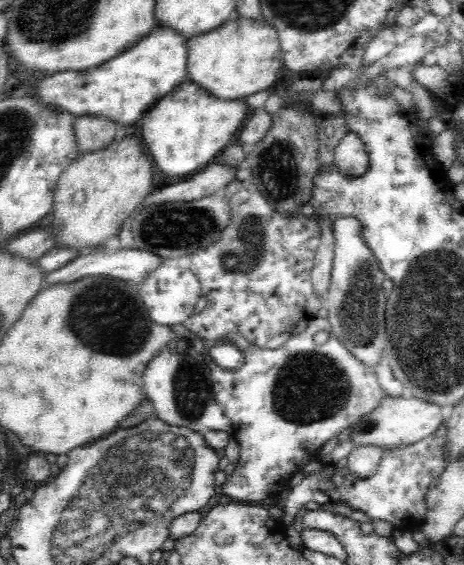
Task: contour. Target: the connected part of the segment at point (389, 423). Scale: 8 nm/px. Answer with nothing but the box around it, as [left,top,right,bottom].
[342,395,443,451]

